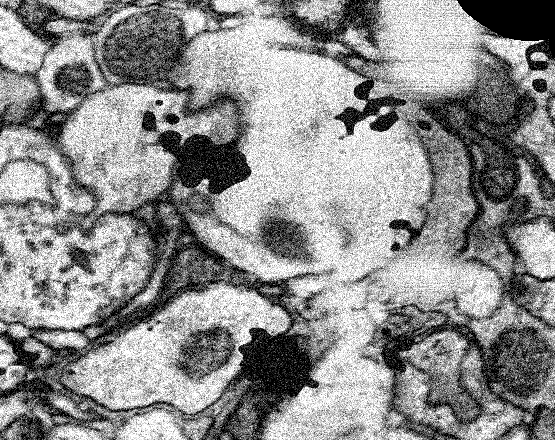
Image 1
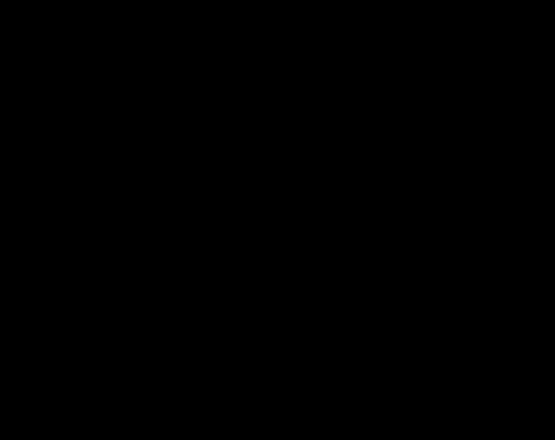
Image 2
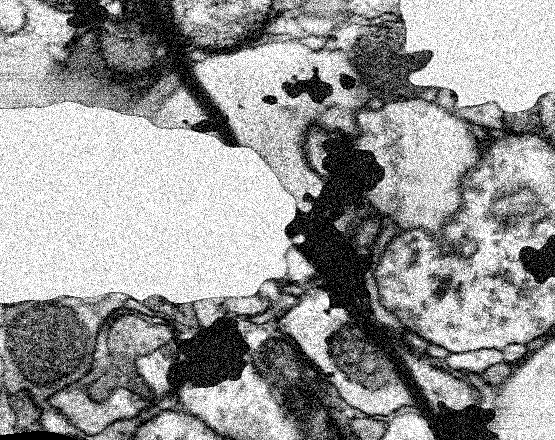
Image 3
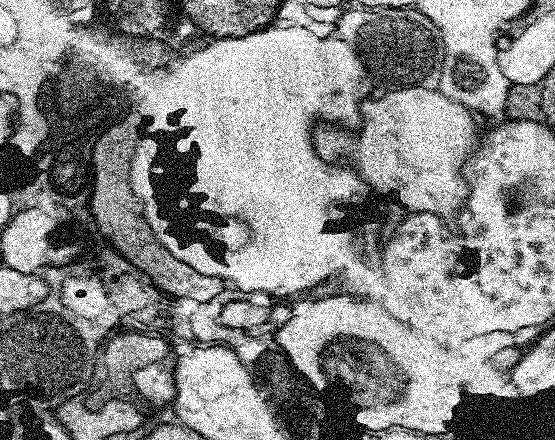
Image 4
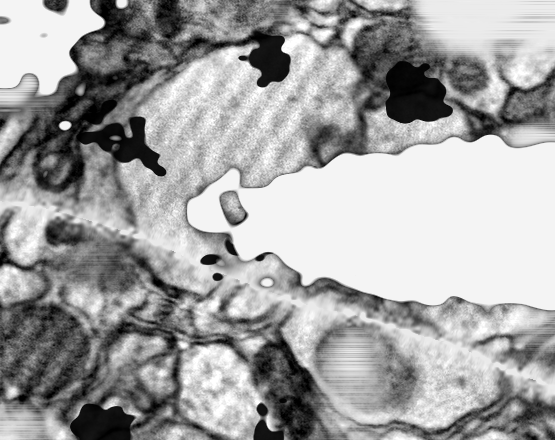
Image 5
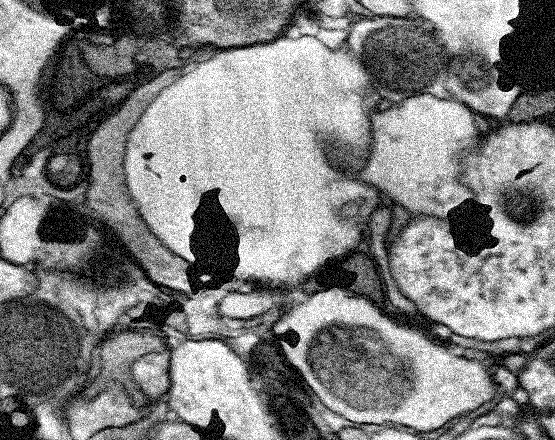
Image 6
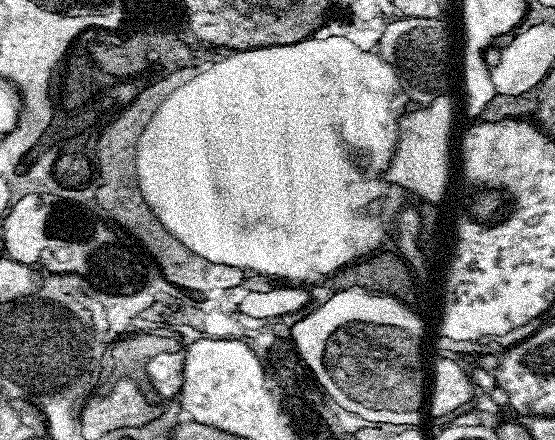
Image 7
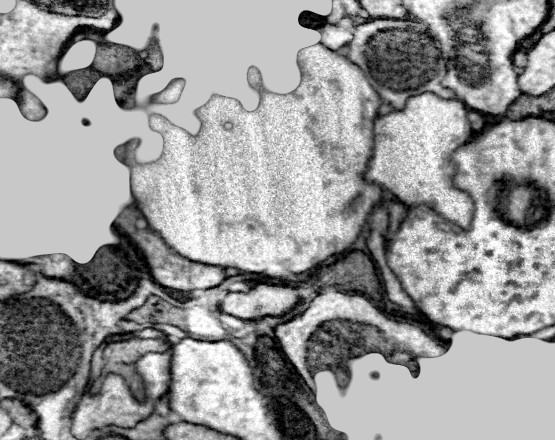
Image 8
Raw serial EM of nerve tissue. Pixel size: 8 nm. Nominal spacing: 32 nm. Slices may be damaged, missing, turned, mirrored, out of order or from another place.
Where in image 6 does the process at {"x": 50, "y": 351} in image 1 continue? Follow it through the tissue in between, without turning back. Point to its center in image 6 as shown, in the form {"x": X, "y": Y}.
{"x": 514, "y": 362}

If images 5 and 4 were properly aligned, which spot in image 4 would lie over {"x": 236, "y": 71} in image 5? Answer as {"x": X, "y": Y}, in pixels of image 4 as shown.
{"x": 237, "y": 66}

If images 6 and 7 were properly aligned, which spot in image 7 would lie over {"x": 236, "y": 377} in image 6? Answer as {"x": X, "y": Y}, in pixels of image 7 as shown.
{"x": 250, "y": 377}

